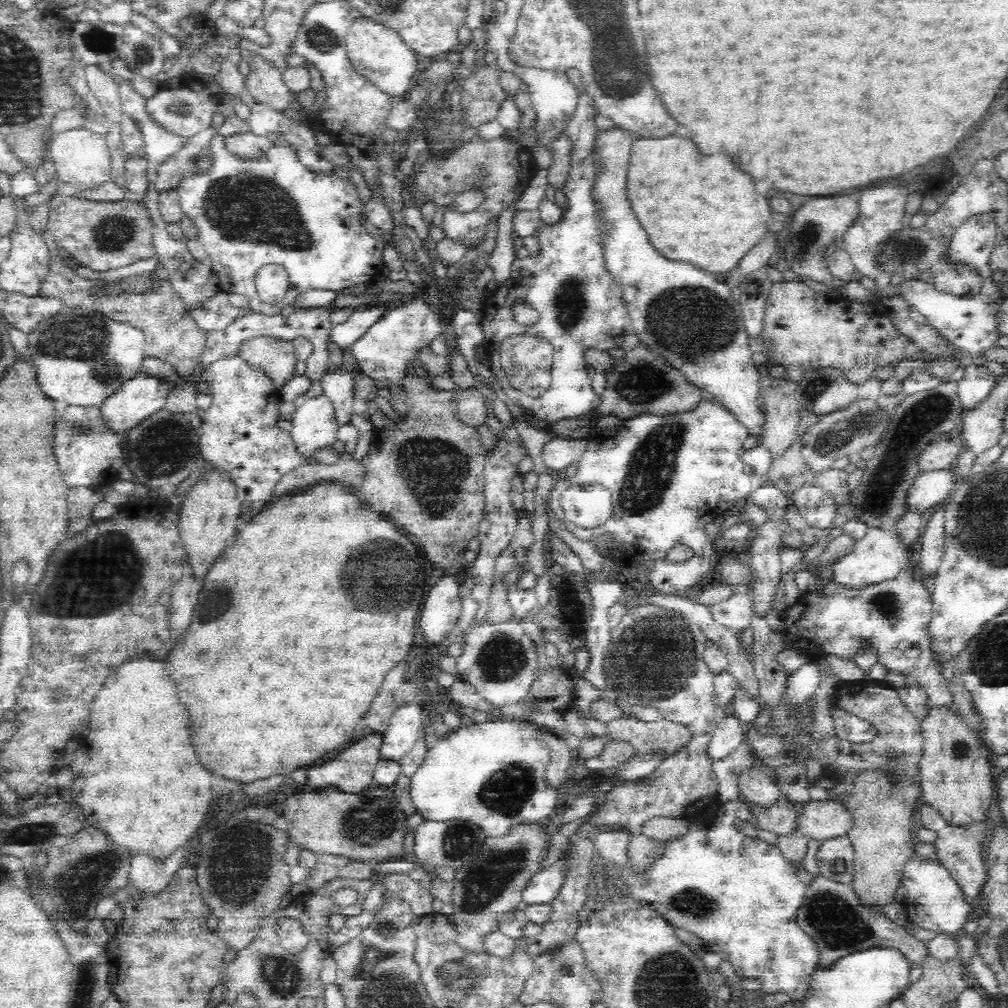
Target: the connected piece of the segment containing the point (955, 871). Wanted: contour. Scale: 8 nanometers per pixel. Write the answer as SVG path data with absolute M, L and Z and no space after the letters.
M983 815L980 819L969 823L966 827L964 825L955 825L954 823L947 822L947 824L938 831L938 838L935 841L936 847L936 859L944 868L950 873L953 881L960 888L960 893L964 898L964 901L972 908L976 905L982 904L982 892L984 892L984 884L988 880L988 869L985 862L985 856L987 854L987 844L992 840L998 821L992 821L992 818L987 818L987 815Z

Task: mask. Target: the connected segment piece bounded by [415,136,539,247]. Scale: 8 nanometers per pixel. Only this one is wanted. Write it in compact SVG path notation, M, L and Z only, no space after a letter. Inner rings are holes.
M502 136L491 141L481 141L474 137L468 144L463 144L459 149L454 149L451 153L448 152L446 156L434 157L431 161L424 162L420 170L416 170L415 186L419 192L433 201L437 207L445 208L443 216L443 224L441 227L445 232L445 238L458 241L460 244L465 244L467 247L480 236L484 236L486 225L492 218L500 214L500 210L504 210L514 198L518 198L524 188L528 185L528 181L538 172L539 166L536 165L532 150L529 148L522 148L517 142L509 143ZM468 188L483 188L486 193L486 200L474 212L462 212L453 206L456 195L460 194L462 190Z

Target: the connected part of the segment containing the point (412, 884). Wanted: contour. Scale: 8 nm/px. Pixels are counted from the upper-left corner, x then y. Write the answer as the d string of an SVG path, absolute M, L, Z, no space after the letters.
M388 873L385 876L388 895L398 895L404 902L411 904L415 918L431 913L432 903L435 901L430 892L423 888L418 881L414 881L407 874Z

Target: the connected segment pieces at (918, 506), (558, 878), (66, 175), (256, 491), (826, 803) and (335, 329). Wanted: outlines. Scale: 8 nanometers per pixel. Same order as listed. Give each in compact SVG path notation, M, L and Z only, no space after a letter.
M949 469L919 473L904 496L905 512L926 514L936 504L945 503L956 480Z
M559 859L552 866L544 870L538 870L530 878L525 890L522 890L521 900L524 904L551 904L556 898L562 882L564 882L564 861Z
M82 127L62 132L62 134L58 134L58 136L55 136L51 140L50 156L55 166L57 180L63 182L66 186L74 186L76 190L96 188L96 186L100 186L103 182L111 180L111 156L107 142L105 141L105 135L96 134Z
M228 354L220 360L214 360L206 366L202 365L198 381L206 381L212 390L212 405L201 418L198 430L198 442L201 460L206 460L211 466L223 466L229 472L236 485L238 498L244 502L269 502L273 500L272 488L274 484L290 470L306 462L302 455L296 451L292 443L291 434L280 428L278 424L279 398L277 389L256 366L250 366L237 354Z
M827 799L822 802L811 801L799 811L799 829L808 841L819 843L832 838L848 835L852 830L853 819L843 803Z
M370 306L369 308L358 308L350 314L345 322L330 327L329 340L341 349L349 349L355 344L380 314L386 312L387 306Z

